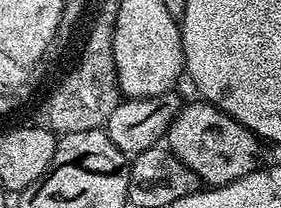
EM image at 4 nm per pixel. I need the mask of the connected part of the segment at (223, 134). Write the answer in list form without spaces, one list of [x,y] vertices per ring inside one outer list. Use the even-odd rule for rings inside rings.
[[[195,100],[192,106],[184,105],[180,109],[179,115],[171,121],[165,142],[171,153],[181,160],[181,164],[188,166],[200,183],[211,188],[233,184],[233,180],[241,180],[260,169],[261,166],[261,161],[259,162],[260,139],[256,138],[250,130],[245,129],[240,122],[234,122],[223,110],[218,110],[216,106],[202,100]]]

